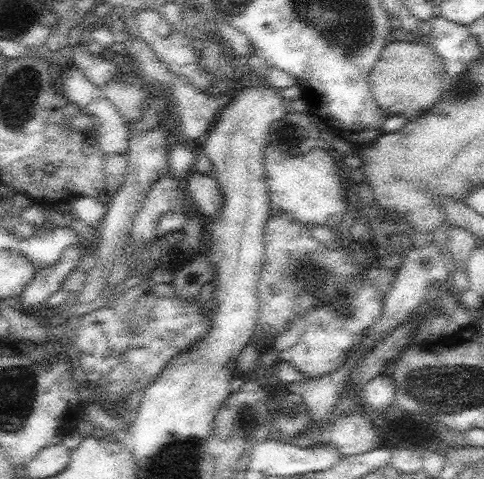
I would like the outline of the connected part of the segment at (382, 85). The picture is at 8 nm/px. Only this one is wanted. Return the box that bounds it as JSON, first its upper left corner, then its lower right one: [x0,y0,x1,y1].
[370,40,447,123]

